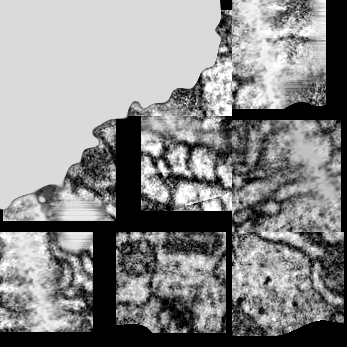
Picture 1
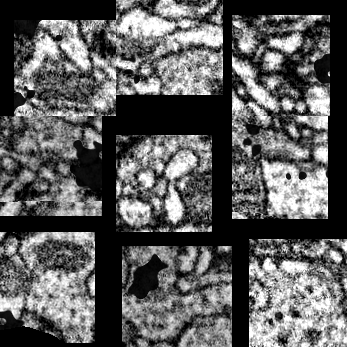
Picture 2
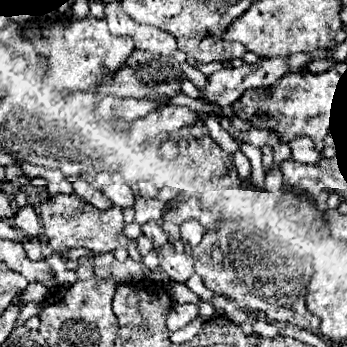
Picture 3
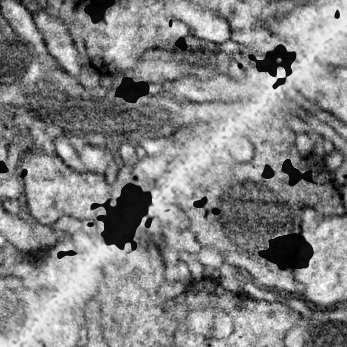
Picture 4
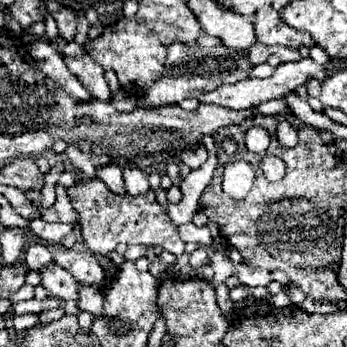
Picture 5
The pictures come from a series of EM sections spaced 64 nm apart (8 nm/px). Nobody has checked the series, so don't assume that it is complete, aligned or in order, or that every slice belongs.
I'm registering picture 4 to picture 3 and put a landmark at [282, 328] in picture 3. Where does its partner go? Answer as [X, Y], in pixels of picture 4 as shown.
[270, 292]

